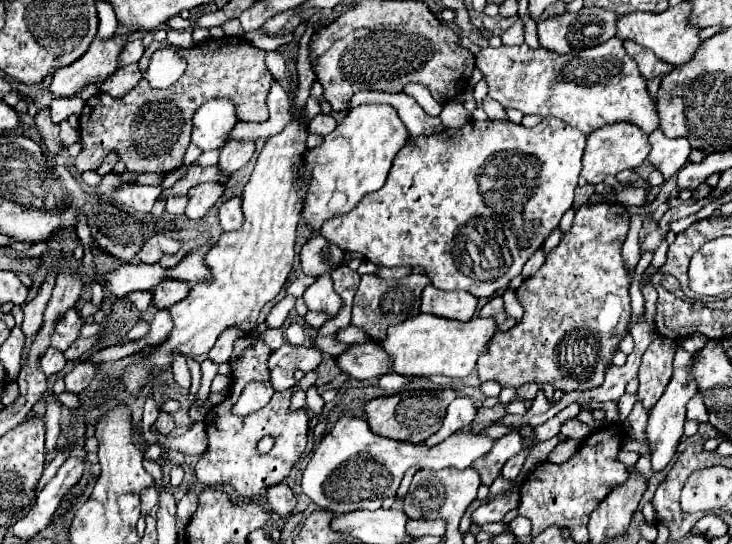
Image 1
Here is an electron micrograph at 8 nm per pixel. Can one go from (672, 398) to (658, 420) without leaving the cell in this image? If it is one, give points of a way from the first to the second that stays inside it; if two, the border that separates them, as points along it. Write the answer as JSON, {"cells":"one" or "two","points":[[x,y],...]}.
{"cells":"one","points":[[666,409]]}

